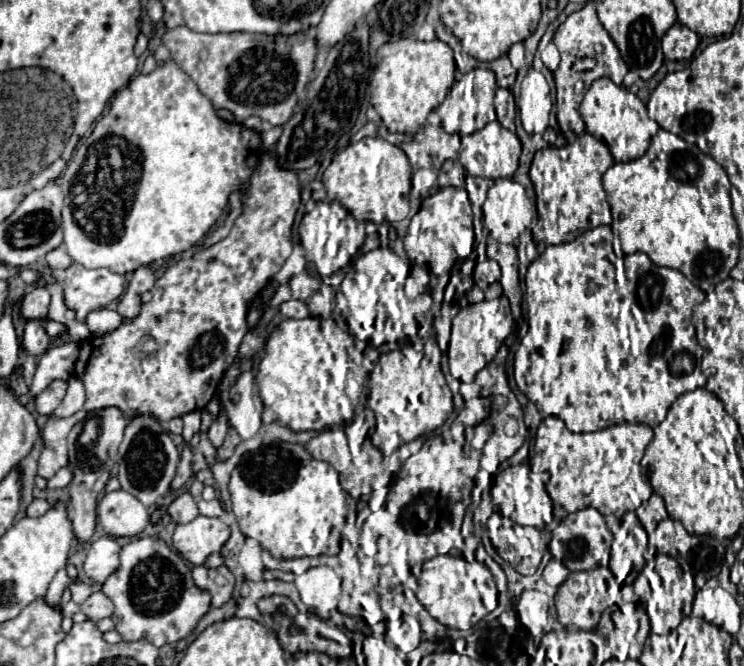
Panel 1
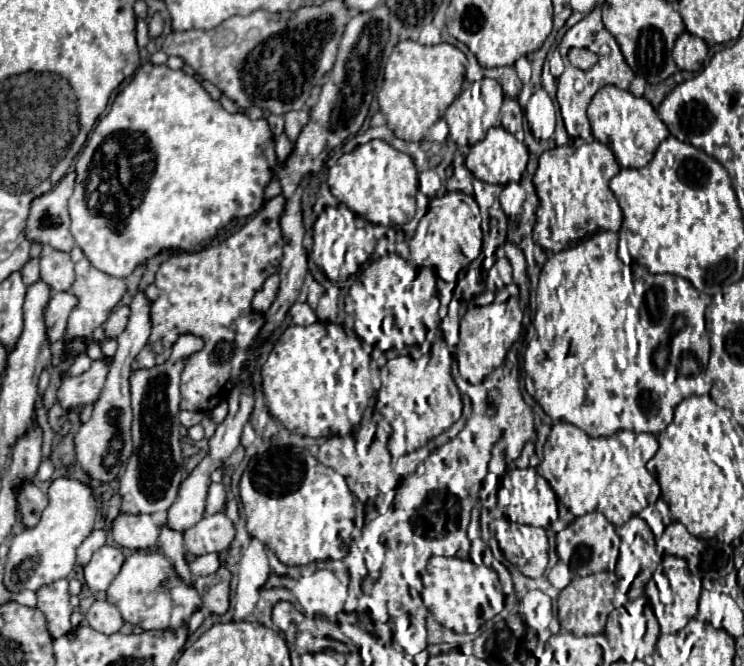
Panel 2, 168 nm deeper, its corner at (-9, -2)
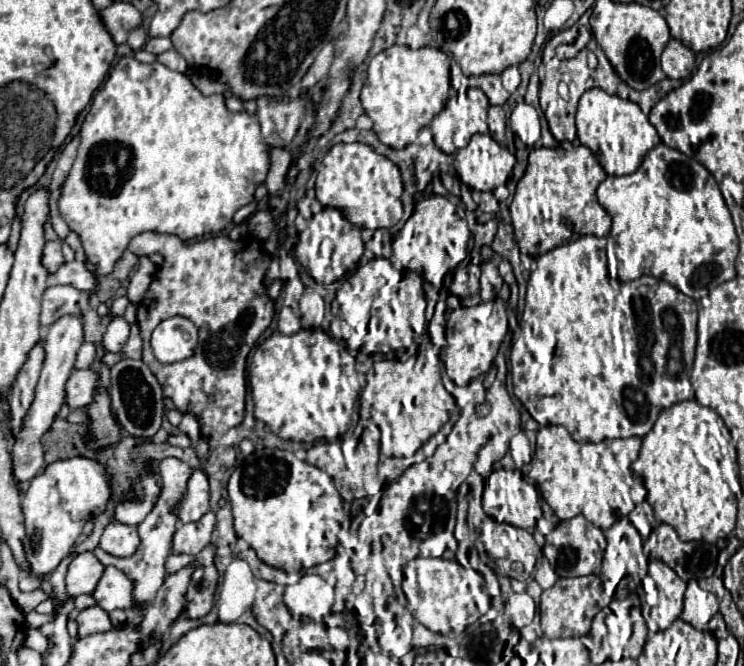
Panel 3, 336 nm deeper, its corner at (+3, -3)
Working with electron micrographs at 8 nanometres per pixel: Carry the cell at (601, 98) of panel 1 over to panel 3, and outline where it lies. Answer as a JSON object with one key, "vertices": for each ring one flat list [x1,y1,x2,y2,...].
{"vertices":[[590,89,580,97,576,127,580,143,596,155,608,175,628,175,636,171,644,155,660,143,656,129,650,125,648,117,636,103,620,99,618,95,608,95,602,89]]}

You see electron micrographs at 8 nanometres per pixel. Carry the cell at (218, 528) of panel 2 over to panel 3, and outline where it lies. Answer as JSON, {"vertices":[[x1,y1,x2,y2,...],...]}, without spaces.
{"vertices":[[208,511,200,521,186,523,176,529,172,553,188,553,198,555,204,547,212,543,212,531,216,527,216,515]]}

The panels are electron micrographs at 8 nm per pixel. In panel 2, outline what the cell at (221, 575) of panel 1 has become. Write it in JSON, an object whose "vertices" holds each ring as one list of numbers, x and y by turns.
{"vertices":[[220,566,210,576,200,576,194,580,194,588,202,596,204,608,212,614,224,614,230,602,230,572]]}

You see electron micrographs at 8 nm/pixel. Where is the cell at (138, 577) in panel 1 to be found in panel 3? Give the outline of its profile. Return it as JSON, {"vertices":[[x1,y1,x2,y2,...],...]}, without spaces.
{"vertices":[[108,565,102,579,98,581,92,597,96,599,96,605,102,607,104,611,114,611,114,609,136,609,138,603,134,601,132,595,132,579,124,575,124,571]]}

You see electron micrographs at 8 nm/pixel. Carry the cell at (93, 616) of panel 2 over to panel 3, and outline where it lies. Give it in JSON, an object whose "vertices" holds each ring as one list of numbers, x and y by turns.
{"vertices":[[92,605,84,611,80,611,80,615,78,615,78,635,80,637,104,633,110,629,112,629,112,623,110,623,108,613,104,609,100,609,98,605]]}

